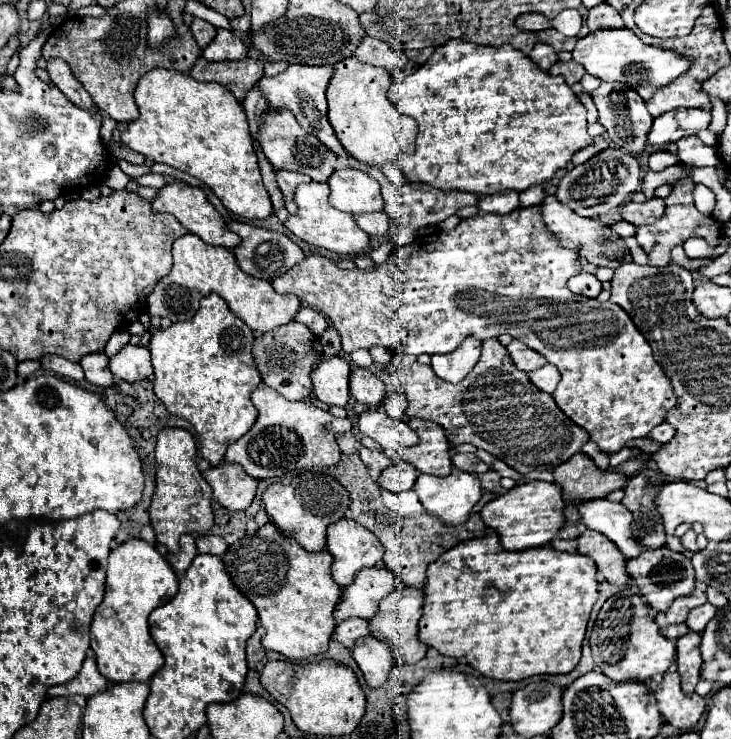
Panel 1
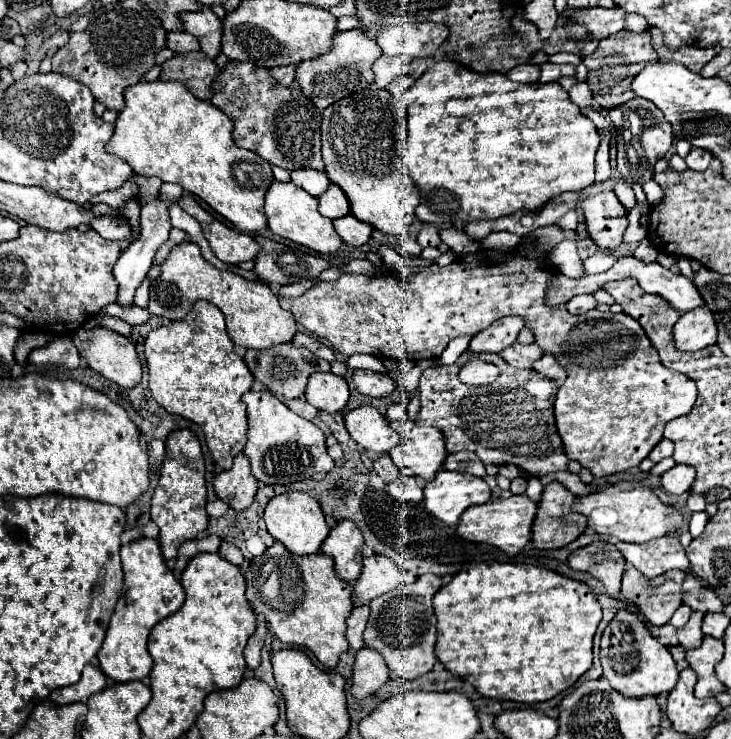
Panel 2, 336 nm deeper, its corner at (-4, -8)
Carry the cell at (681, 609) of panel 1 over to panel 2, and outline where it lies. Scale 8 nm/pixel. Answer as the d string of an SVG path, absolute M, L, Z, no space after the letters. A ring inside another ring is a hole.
M692 612L690 620L686 622L686 626L678 628L678 640L680 640L680 644L682 644L686 650L688 650L688 648L696 648L696 646L700 646L700 642L702 642L702 636L704 636L702 630L700 630L702 618L704 618L702 612Z

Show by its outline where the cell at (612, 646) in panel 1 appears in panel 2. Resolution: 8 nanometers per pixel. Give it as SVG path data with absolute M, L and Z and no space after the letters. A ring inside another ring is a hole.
M630 610L616 612L616 616L606 626L600 644L600 660L604 668L604 678L612 684L612 688L630 698L648 694L658 696L670 692L678 682L678 670L672 654L650 634L638 614Z

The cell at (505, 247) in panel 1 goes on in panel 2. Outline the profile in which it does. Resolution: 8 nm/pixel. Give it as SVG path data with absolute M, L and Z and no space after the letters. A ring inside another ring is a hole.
M552 224L538 228L536 232L524 238L526 240L516 250L500 252L482 248L478 252L456 258L448 266L438 266L436 262L430 262L430 266L418 268L405 280L394 272L386 272L382 276L342 274L334 282L320 282L312 286L298 298L278 296L278 302L284 310L290 310L296 322L300 322L308 332L328 340L334 350L346 356L364 352L382 360L398 358L414 362L438 358L450 340L458 336L474 336L504 316L520 316L524 318L526 328L532 330L534 342L544 352L556 356L558 364L566 368L568 378L556 394L554 416L568 458L580 462L596 478L630 470L650 454L656 442L662 440L666 422L684 416L694 406L696 384L684 374L668 370L660 362L658 352L654 350L642 326L634 318L612 312L604 314L598 310L588 312L584 316L574 316L566 310L564 304L546 304L546 292L552 276L556 274L554 266L550 264L550 252L562 240L576 240L574 230L564 230Z

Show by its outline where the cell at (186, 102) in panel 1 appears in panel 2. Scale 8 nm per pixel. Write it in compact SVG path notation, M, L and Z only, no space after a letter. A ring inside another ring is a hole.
M142 80L126 88L124 100L126 106L116 118L114 136L106 148L120 154L134 174L158 176L164 182L180 184L228 218L238 230L260 232L268 226L264 196L274 182L272 166L256 152L234 144L234 124L224 112L196 98L182 84L162 80Z

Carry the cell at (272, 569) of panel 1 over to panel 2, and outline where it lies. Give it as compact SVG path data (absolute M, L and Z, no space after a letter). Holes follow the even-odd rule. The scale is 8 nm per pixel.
M274 542L262 556L256 556L250 560L246 572L246 598L250 602L250 608L256 614L262 614L268 624L270 632L276 636L276 640L284 644L294 644L294 646L304 646L308 648L326 668L334 668L338 664L338 658L342 652L348 650L346 642L346 618L352 610L352 600L346 590L346 582L336 578L334 574L334 562L326 554L310 554L310 556L296 556L290 554L288 548L280 542Z

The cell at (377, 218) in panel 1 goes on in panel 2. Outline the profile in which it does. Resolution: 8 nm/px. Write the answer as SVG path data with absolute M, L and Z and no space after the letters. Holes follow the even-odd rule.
M348 214L348 216L334 220L334 228L336 228L338 236L344 238L344 242L350 246L362 246L372 236L372 226L368 222L354 218L354 214Z

